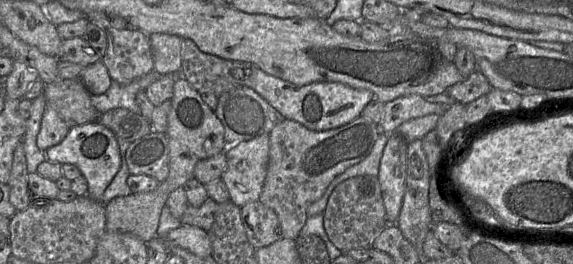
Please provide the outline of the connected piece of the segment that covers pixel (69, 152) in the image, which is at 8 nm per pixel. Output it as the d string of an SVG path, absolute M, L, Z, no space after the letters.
M97 121L69 128L64 140L44 153L47 161L77 166L87 180L87 196L97 202L101 202L103 193L121 167L119 143L115 134Z

